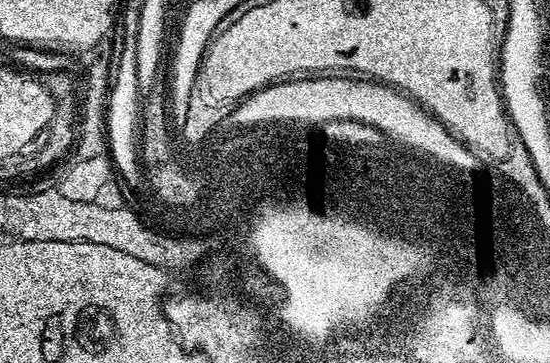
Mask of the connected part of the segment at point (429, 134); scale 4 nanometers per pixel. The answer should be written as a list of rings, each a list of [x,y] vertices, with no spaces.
[[[337,75],[332,78],[300,81],[298,79],[281,80],[271,86],[255,91],[241,100],[232,110],[238,121],[258,121],[258,119],[279,119],[296,117],[294,113],[318,113],[331,118],[360,117],[370,123],[376,123],[400,139],[436,153],[438,157],[464,165],[469,157],[462,151],[464,143],[446,130],[441,122],[415,103],[408,95],[389,84],[370,79]]]

